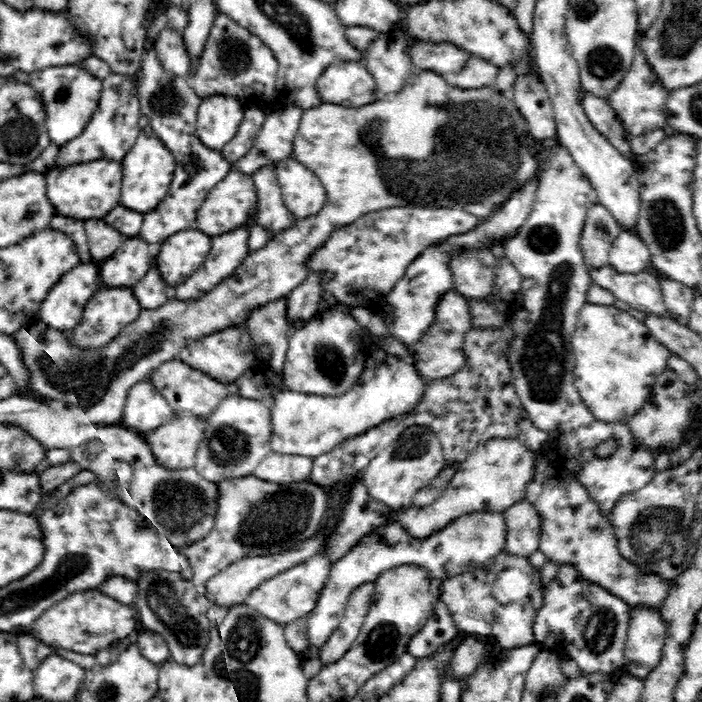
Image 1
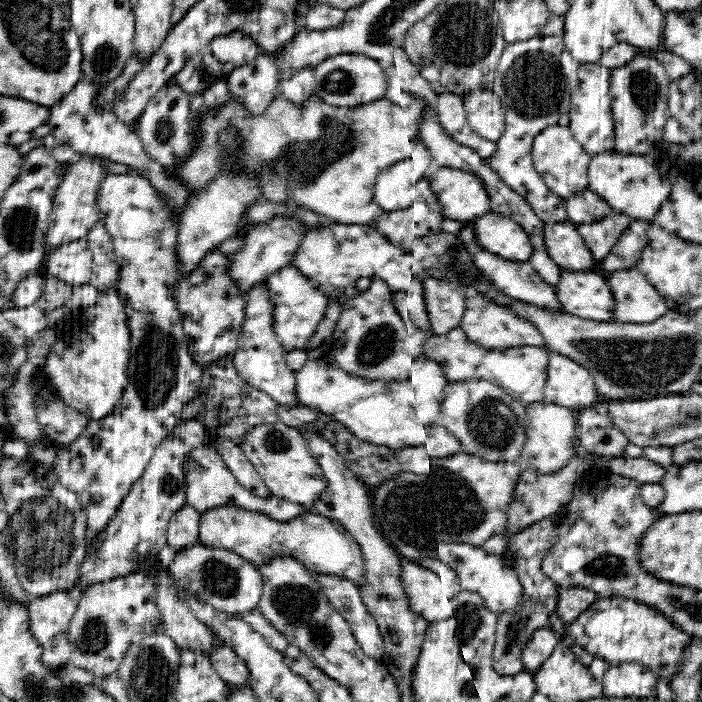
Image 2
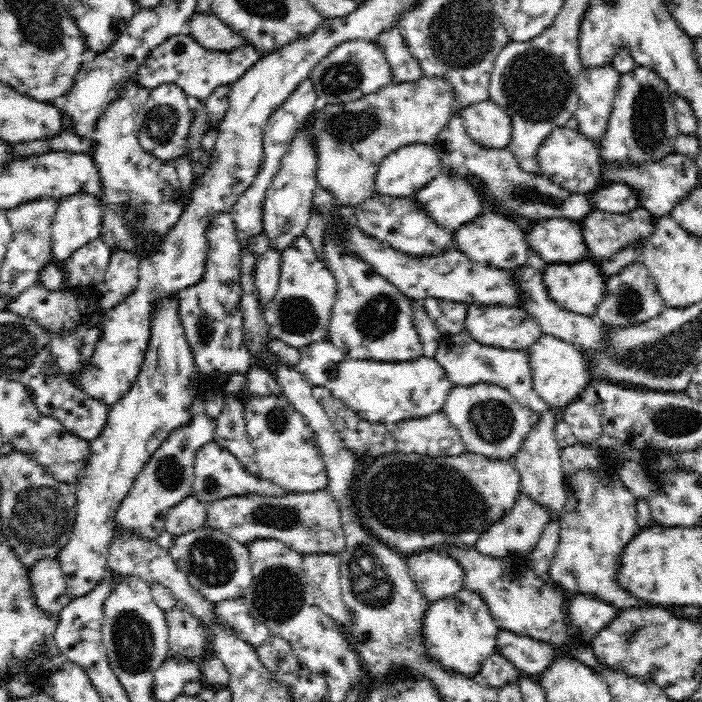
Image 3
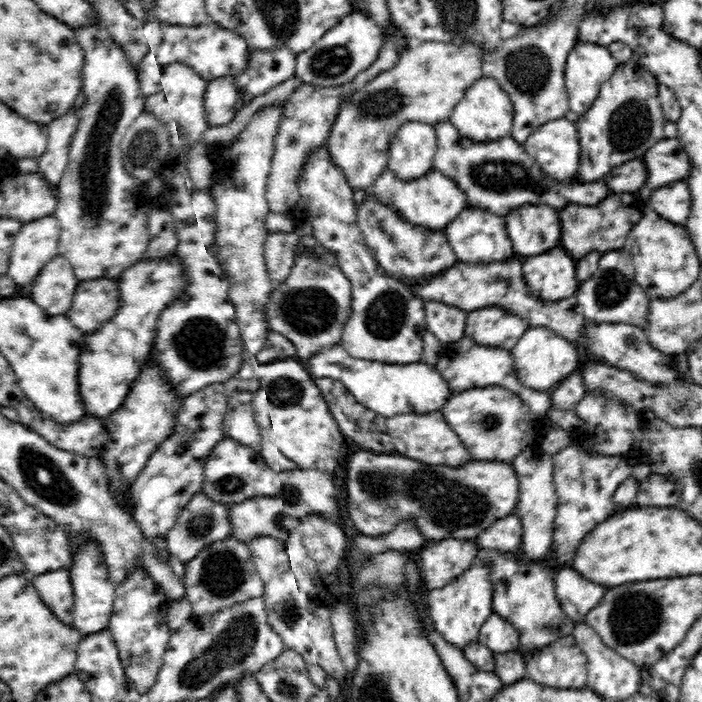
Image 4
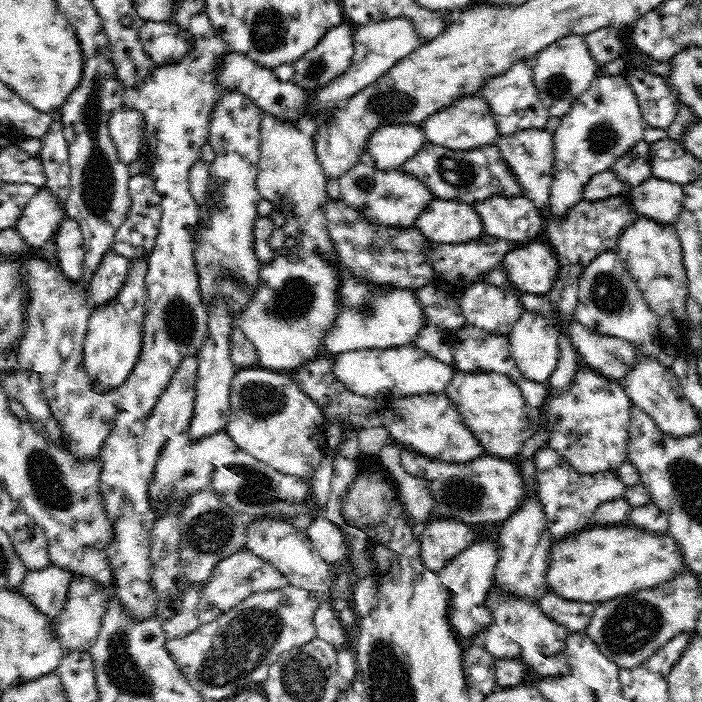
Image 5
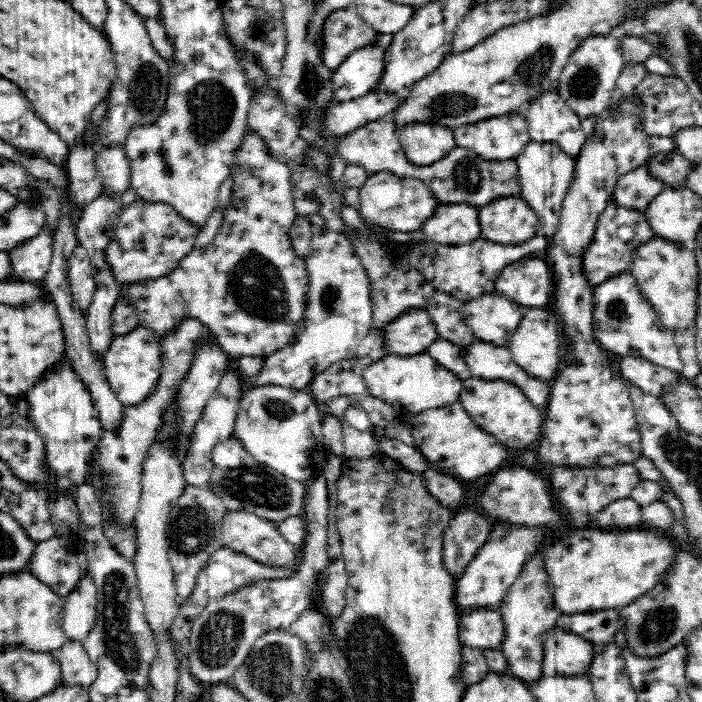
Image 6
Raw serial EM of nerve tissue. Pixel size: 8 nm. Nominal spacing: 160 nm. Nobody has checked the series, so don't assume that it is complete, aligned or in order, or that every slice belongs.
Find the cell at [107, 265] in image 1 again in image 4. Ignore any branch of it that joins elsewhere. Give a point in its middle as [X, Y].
[533, 231]

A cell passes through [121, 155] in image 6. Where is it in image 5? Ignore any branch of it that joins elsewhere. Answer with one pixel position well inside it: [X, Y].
[127, 128]

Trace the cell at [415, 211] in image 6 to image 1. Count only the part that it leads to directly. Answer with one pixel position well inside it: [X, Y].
[230, 204]

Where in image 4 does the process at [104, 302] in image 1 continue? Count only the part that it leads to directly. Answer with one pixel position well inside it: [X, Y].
[552, 274]

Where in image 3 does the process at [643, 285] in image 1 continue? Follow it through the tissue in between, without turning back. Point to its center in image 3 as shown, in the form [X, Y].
[6, 345]

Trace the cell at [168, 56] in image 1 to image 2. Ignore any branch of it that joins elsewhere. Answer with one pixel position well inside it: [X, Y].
[524, 18]

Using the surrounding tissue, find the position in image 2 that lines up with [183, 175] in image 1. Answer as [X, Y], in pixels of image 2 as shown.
[519, 162]

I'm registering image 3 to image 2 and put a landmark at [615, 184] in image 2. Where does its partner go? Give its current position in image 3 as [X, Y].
[625, 181]

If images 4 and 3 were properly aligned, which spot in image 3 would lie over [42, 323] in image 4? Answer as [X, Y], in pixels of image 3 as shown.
[75, 307]

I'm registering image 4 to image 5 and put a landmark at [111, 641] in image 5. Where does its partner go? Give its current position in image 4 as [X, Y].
[118, 636]

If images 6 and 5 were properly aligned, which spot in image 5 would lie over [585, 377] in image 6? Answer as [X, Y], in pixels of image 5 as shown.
[575, 371]

